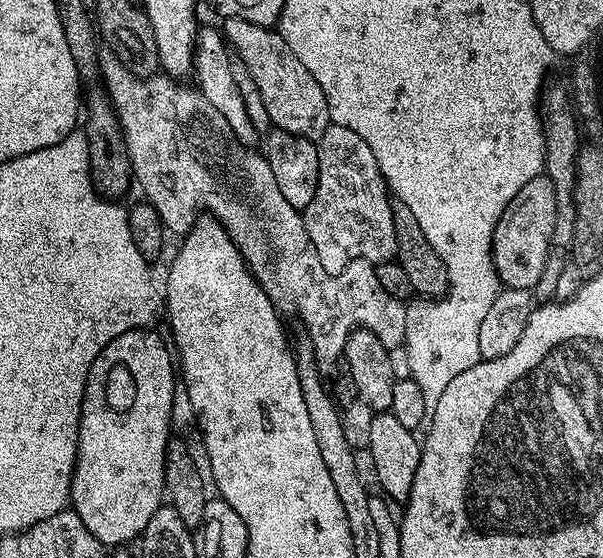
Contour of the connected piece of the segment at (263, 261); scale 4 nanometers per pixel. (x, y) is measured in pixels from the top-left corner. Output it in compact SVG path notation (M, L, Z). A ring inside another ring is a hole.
M111 53L99 56L98 71L102 76L102 83L104 79L103 86L108 98L112 100L112 107L116 110L124 134L135 186L144 190L143 198L154 205L158 217L162 217L169 232L177 231L177 236L180 237L187 235L201 214L200 207L205 207L208 210L205 212L211 213L228 230L228 235L236 242L248 270L260 282L260 288L267 293L275 307L284 313L297 311L300 314L304 331L308 334L307 342L320 365L332 363L335 359L337 362L344 354L344 346L350 333L358 327L374 333L374 337L378 337L384 347L404 347L408 328L408 307L405 300L382 289L376 268L367 259L350 261L350 265L346 265L346 269L342 269L337 275L326 273L326 269L318 261L314 241L310 241L310 233L306 233L303 214L296 211L294 205L288 204L286 197L282 197L282 192L274 182L274 173L270 173L267 158L236 139L226 118L210 105L199 89L192 85L183 87L180 84L183 82L163 73L147 77L135 75Z

